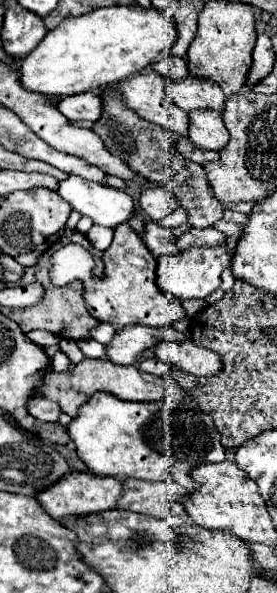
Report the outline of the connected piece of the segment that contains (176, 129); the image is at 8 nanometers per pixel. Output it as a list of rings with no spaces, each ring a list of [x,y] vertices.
[[[155,71],[145,75],[139,73],[127,81],[121,81],[115,89],[123,95],[125,103],[147,121],[161,125],[177,135],[187,135],[189,117],[185,111],[177,109],[173,101],[169,101],[167,81],[163,75]]]

